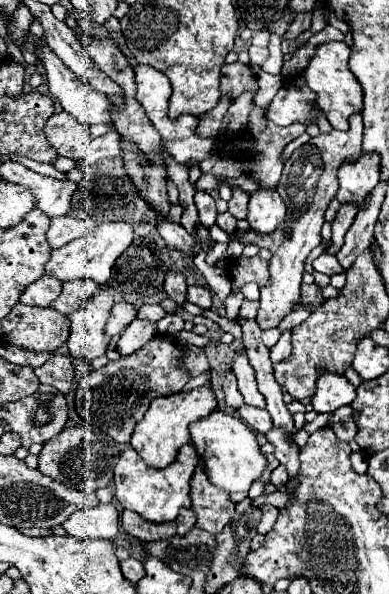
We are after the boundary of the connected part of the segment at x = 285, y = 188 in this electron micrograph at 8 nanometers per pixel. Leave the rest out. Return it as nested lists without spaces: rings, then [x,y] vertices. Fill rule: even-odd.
[[[353,113],[349,117],[349,131],[331,131],[331,133],[319,133],[309,143],[295,149],[295,153],[285,161],[281,181],[277,185],[277,193],[287,205],[287,217],[281,229],[275,229],[273,233],[261,235],[253,229],[245,231],[241,235],[243,243],[255,243],[259,247],[267,247],[273,257],[269,261],[271,271],[271,283],[267,287],[261,287],[261,307],[257,311],[257,323],[261,329],[271,329],[281,323],[285,315],[291,313],[291,307],[297,303],[301,295],[301,281],[303,281],[303,263],[307,255],[321,245],[321,225],[325,217],[325,209],[329,201],[337,195],[339,181],[337,181],[337,169],[345,159],[353,159],[361,153],[361,141],[363,141],[363,117],[361,113]]]

